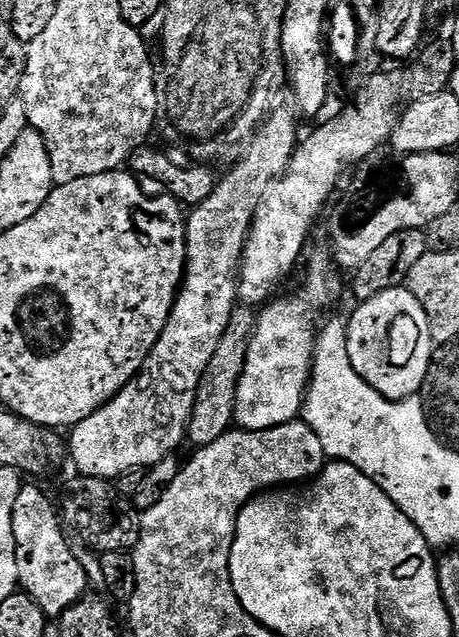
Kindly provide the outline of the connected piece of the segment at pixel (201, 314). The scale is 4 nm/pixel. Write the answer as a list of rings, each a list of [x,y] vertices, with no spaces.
[[[277,106],[275,110],[271,112],[265,118],[264,122],[260,125],[260,130],[253,137],[253,143],[249,147],[249,151],[246,153],[244,159],[237,161],[235,166],[231,168],[227,173],[228,176],[221,178],[216,184],[216,188],[209,195],[208,200],[202,201],[200,204],[191,208],[190,214],[186,219],[186,234],[188,237],[188,261],[184,268],[184,282],[180,284],[180,289],[176,293],[176,300],[172,306],[172,312],[170,317],[166,321],[166,329],[162,329],[162,333],[158,337],[158,341],[154,345],[154,349],[146,357],[146,361],[142,365],[142,369],[136,375],[136,378],[132,380],[121,389],[117,395],[108,402],[104,407],[99,407],[90,417],[86,417],[75,427],[71,428],[70,435],[72,435],[72,443],[70,439],[70,459],[76,462],[76,467],[81,476],[90,479],[107,479],[109,481],[115,481],[120,476],[126,474],[128,471],[138,470],[140,468],[149,469],[155,466],[156,463],[162,461],[168,455],[173,454],[177,449],[176,446],[181,442],[185,442],[188,434],[188,422],[192,416],[192,410],[196,404],[196,390],[198,385],[202,381],[202,377],[206,373],[206,365],[210,365],[210,357],[214,357],[214,349],[218,349],[218,341],[222,341],[224,336],[228,333],[229,325],[234,322],[234,316],[232,315],[238,308],[238,276],[240,274],[240,261],[244,257],[244,246],[248,240],[248,230],[252,228],[252,222],[256,216],[256,210],[258,205],[262,201],[262,197],[271,189],[272,184],[283,175],[286,168],[290,165],[293,153],[296,152],[298,146],[298,135],[296,139],[296,119],[297,116],[287,111],[286,108]]]

